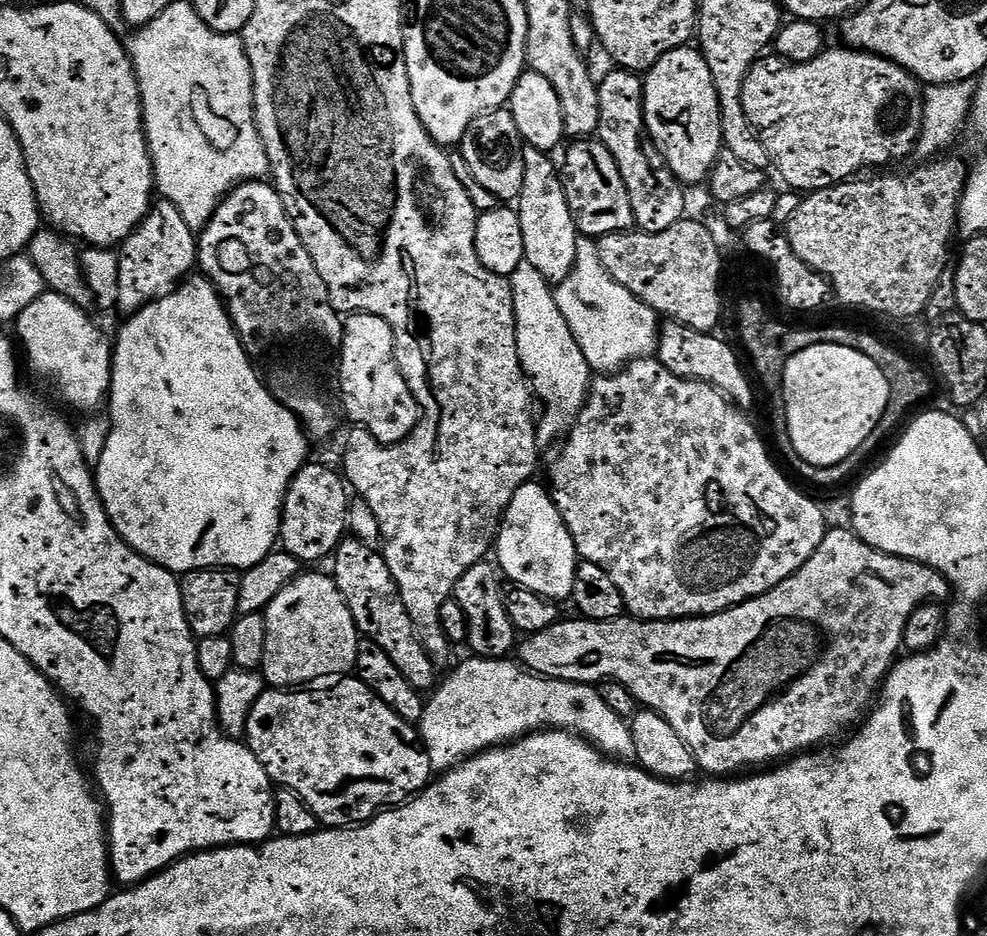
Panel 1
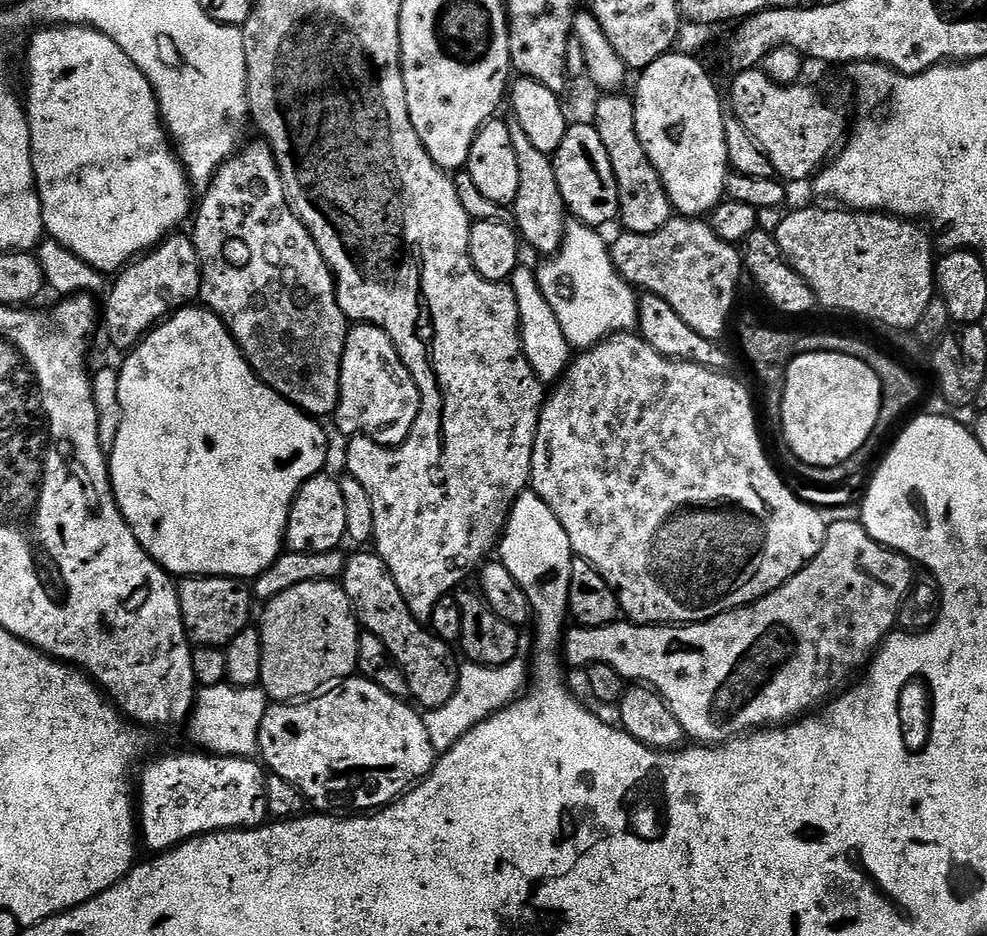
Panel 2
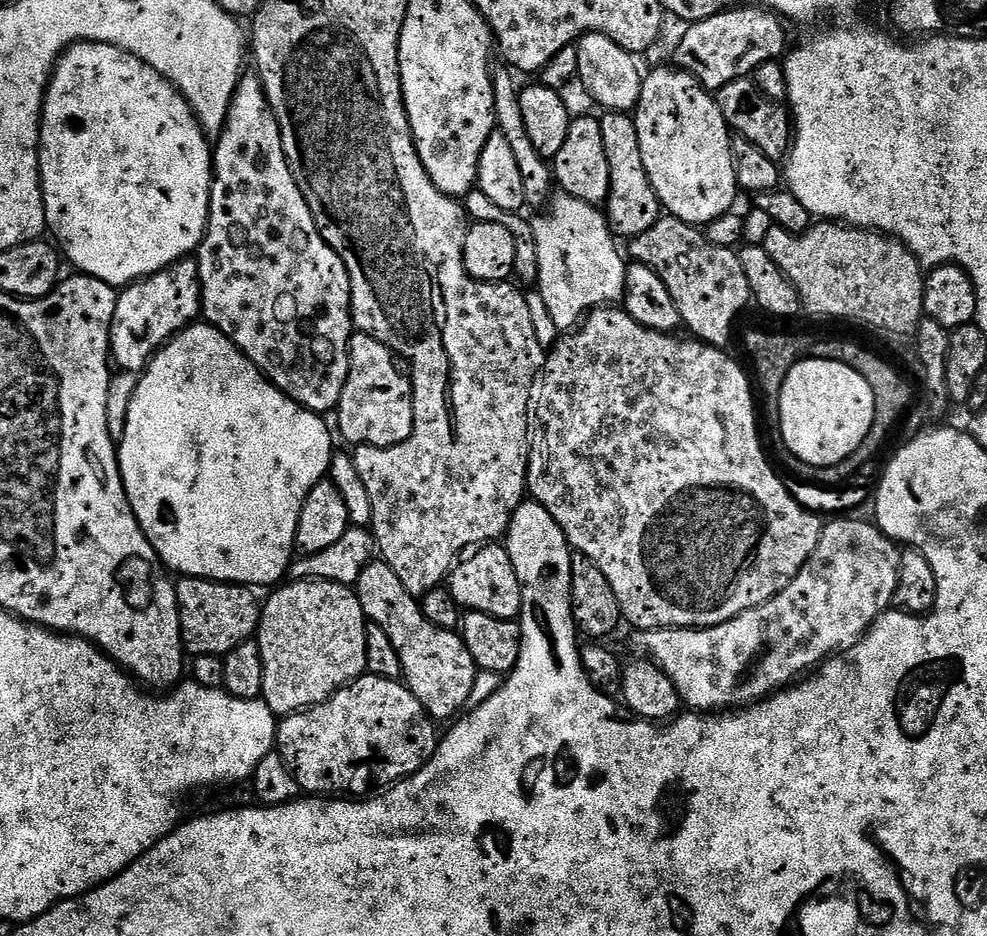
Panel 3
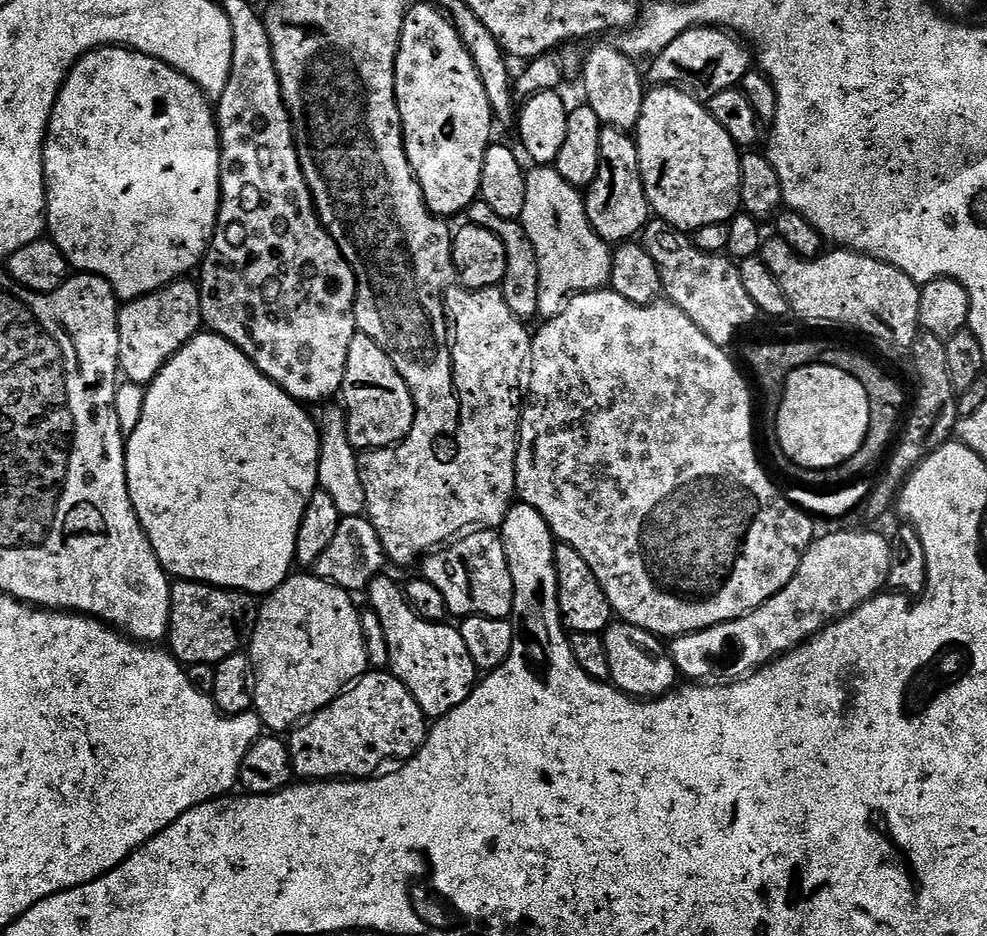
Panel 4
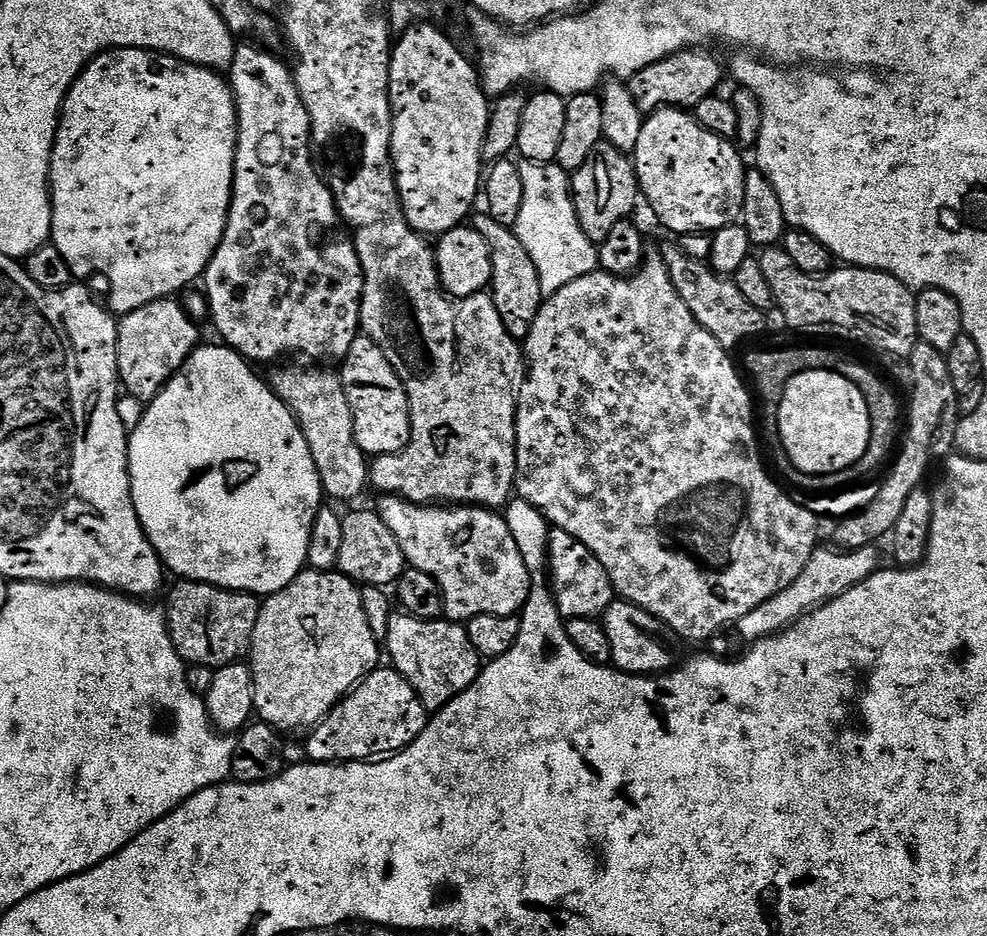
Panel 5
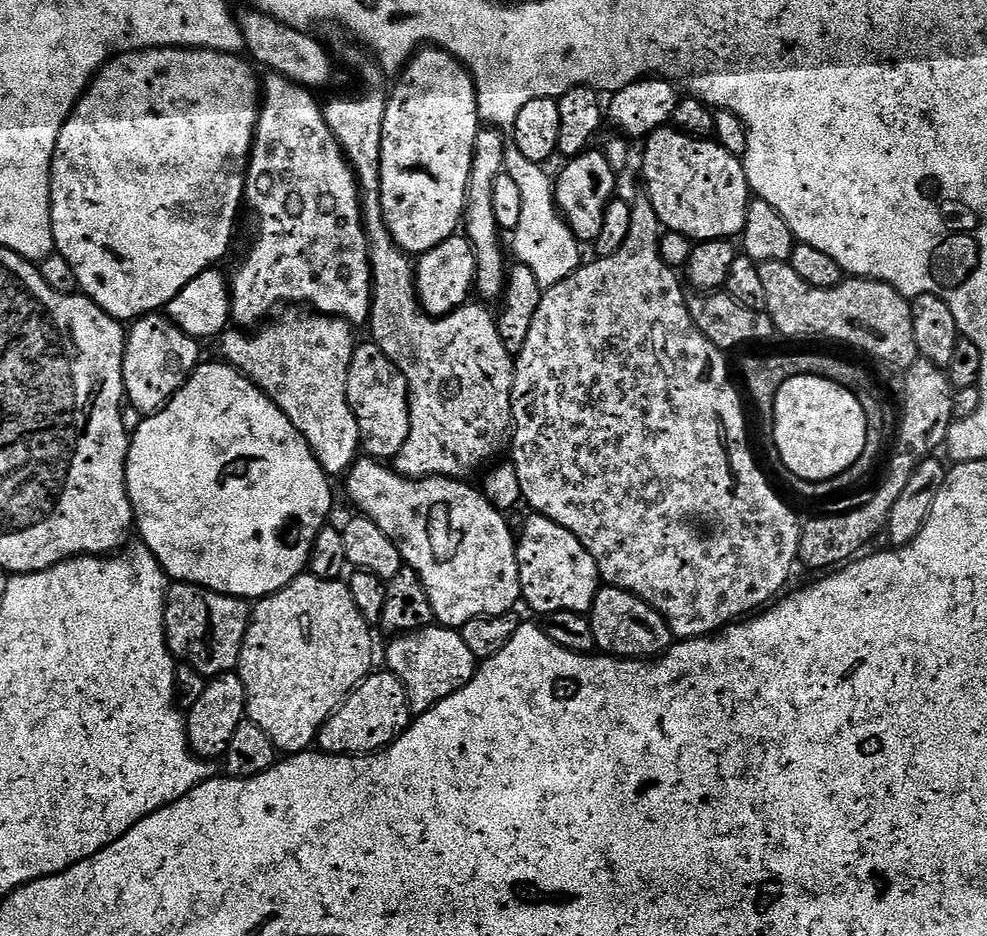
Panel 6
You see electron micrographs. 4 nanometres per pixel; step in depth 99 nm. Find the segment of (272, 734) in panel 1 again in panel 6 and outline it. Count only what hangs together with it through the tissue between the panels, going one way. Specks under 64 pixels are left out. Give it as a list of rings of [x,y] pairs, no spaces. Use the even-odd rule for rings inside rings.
[[[387,670],[373,671],[356,686],[339,710],[320,728],[319,751],[329,756],[375,754],[393,744],[412,723],[414,713],[408,702],[408,691],[395,674]]]

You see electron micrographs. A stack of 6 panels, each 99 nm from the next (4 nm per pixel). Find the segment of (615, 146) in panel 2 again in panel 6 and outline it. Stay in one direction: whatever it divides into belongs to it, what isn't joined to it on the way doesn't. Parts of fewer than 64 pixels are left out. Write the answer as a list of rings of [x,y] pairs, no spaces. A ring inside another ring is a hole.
[[[585,150],[579,156],[573,156],[555,177],[556,204],[564,215],[565,222],[576,239],[581,242],[595,242],[598,234],[602,234],[602,218],[606,214],[606,206],[617,195],[616,178],[618,172],[611,168],[603,151]]]

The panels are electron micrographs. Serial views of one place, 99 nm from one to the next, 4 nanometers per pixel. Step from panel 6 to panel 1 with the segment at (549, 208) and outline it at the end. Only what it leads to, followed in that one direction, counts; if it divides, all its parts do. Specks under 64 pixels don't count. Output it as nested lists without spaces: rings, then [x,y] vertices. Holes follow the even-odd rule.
[[[584,238],[577,243],[572,273],[555,285],[553,293],[593,373],[618,372],[630,362],[649,359],[657,351],[661,325],[657,312],[610,278],[602,258],[598,258],[595,239]]]

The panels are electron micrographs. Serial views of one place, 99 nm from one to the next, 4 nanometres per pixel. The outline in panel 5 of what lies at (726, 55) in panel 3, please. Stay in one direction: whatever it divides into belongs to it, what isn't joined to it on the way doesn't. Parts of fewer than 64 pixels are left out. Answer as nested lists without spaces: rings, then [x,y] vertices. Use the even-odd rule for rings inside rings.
[[[688,48],[685,52],[676,52],[673,56],[667,56],[662,62],[654,62],[646,66],[646,70],[638,70],[638,74],[627,81],[630,94],[633,95],[634,102],[637,103],[638,110],[644,114],[657,112],[660,108],[682,108],[694,110],[702,98],[713,95],[720,84],[720,79],[726,76],[725,69],[711,56],[711,51],[701,50],[700,48]]]

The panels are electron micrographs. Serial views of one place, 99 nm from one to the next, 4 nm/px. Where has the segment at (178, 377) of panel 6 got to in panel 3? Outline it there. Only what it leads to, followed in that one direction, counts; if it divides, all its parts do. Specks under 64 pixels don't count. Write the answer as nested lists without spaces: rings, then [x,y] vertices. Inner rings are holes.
[[[195,259],[179,260],[153,276],[145,276],[135,284],[129,284],[116,298],[110,345],[110,356],[115,367],[120,367],[124,372],[143,373],[153,356],[172,337],[193,323],[201,312],[200,265]]]

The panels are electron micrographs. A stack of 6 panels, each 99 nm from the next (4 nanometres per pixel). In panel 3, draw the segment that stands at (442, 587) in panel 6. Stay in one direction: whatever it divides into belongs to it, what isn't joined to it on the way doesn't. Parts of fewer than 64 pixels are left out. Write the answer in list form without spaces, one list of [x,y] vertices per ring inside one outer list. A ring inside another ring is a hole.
[[[489,542],[468,555],[450,573],[450,587],[461,609],[490,614],[503,620],[516,620],[522,606],[522,594],[507,547],[500,542]]]

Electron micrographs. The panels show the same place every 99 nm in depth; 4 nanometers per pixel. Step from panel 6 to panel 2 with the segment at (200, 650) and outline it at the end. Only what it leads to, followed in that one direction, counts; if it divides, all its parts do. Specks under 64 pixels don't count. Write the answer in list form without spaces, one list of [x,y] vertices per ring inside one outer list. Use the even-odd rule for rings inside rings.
[[[189,576],[179,581],[178,591],[182,622],[193,645],[224,648],[253,623],[253,589],[235,576]]]

